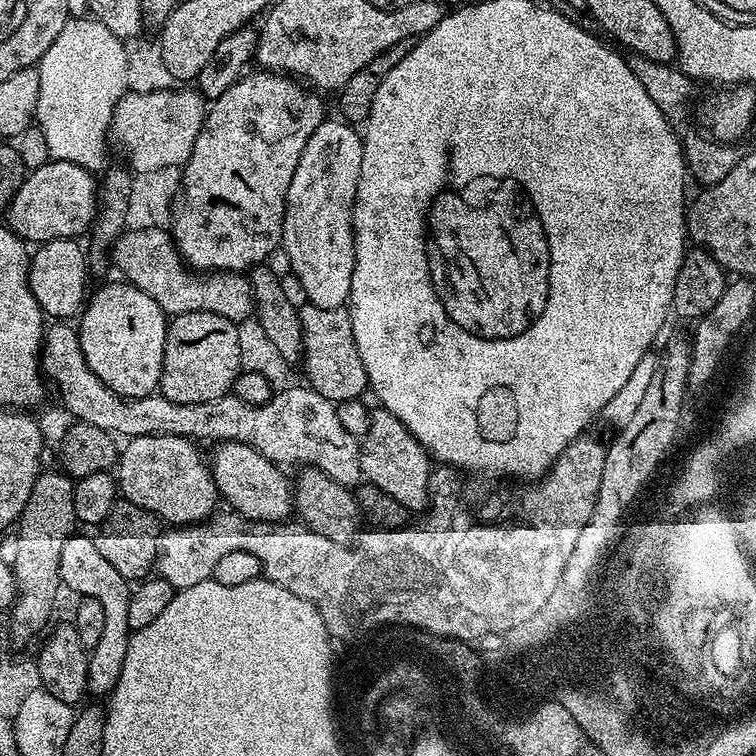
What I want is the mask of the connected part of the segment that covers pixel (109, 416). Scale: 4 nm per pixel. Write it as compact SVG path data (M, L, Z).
M68 322L47 325L40 367L47 383L56 387L65 410L72 418L90 426L98 426L117 437L176 435L193 442L242 442L258 450L258 454L277 466L296 464L317 468L334 478L334 482L345 486L361 483L361 441L348 433L342 422L338 422L336 405L307 386L286 387L273 394L264 404L247 404L238 394L193 404L170 402L170 398L159 394L125 399L110 390L110 386L106 386L106 382L102 382L102 378L98 378L98 374L86 366L80 333Z

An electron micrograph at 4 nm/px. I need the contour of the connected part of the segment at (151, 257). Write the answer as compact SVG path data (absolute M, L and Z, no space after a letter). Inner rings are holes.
M164 228L125 230L112 244L110 260L127 283L154 298L169 317L187 312L209 312L239 322L251 317L256 307L252 281L247 275L215 270L201 274L193 270L176 248L171 231Z

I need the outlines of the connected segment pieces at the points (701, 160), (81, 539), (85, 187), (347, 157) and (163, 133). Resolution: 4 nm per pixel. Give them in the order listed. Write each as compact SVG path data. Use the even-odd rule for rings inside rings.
M635 54L629 55L627 61L630 70L634 70L634 78L638 78L638 82L642 82L646 94L650 94L650 98L654 98L654 106L658 106L672 131L679 137L691 177L694 180L696 178L702 186L711 186L720 182L722 178L726 178L726 175L730 174L730 170L740 159L740 154L736 152L735 145L716 141L708 136L703 138L692 126L690 104L694 96L694 87L696 87L695 81L672 64L654 62Z
M74 534L62 546L62 566L60 579L63 587L77 592L77 597L94 598L106 613L106 627L102 629L102 638L98 638L98 646L88 653L88 692L91 695L107 697L114 690L118 678L122 674L122 666L126 663L126 650L130 647L132 627L129 621L130 594L133 585L110 562L106 562L98 550L95 539L91 535Z
M50 159L25 175L6 213L7 227L25 242L39 246L49 240L70 240L87 233L98 213L98 180L89 169L74 162Z
M325 118L310 134L310 142L302 150L298 158L298 170L294 170L294 178L290 178L290 190L286 194L286 210L284 211L284 235L282 252L288 255L291 275L302 282L306 290L309 304L322 306L322 310L343 308L347 305L352 275L354 274L354 234L352 233L352 211L358 190L358 174L362 174L361 133L353 125L343 119Z
M171 87L150 93L129 90L118 102L112 115L110 140L124 147L128 155L127 167L133 173L160 170L163 167L180 168L187 164L194 150L194 142L204 125L206 101L199 91L191 87L177 88L180 88L177 92Z

